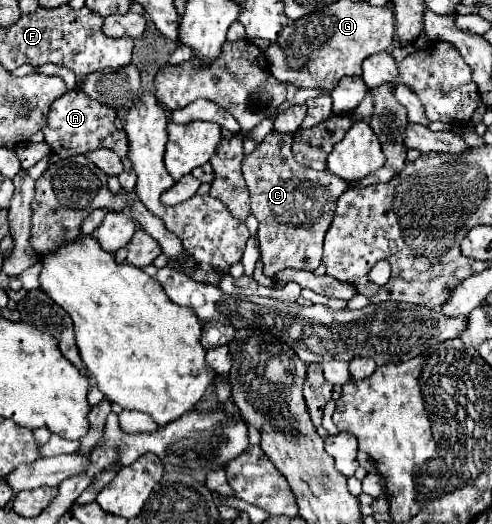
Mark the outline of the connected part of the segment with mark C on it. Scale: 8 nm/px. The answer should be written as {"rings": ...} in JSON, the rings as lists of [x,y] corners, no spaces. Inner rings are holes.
{"rings":[[[276,131],[266,135],[266,139],[254,149],[254,153],[244,157],[242,173],[246,179],[248,191],[250,191],[252,215],[260,223],[258,243],[260,243],[260,251],[262,251],[264,273],[268,277],[272,277],[274,273],[278,273],[284,267],[316,271],[322,263],[322,241],[324,241],[324,235],[334,219],[336,201],[348,189],[348,183],[342,183],[342,179],[330,175],[328,169],[314,171],[314,169],[302,167],[292,155],[292,135],[276,133]]]}

